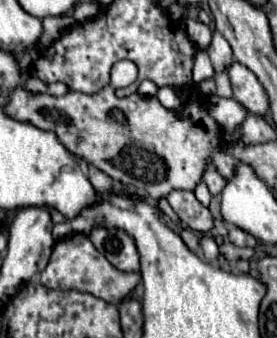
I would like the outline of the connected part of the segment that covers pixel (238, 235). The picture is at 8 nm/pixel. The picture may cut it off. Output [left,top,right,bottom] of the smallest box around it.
[230,227,256,247]

